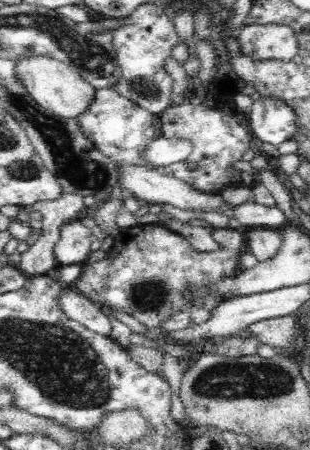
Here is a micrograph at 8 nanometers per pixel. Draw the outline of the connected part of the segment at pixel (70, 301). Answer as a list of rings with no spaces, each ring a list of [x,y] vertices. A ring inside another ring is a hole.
[[[64,288],[59,295],[59,306],[66,317],[81,323],[85,328],[103,336],[108,336],[112,331],[112,318],[104,314],[100,305],[77,290]]]

